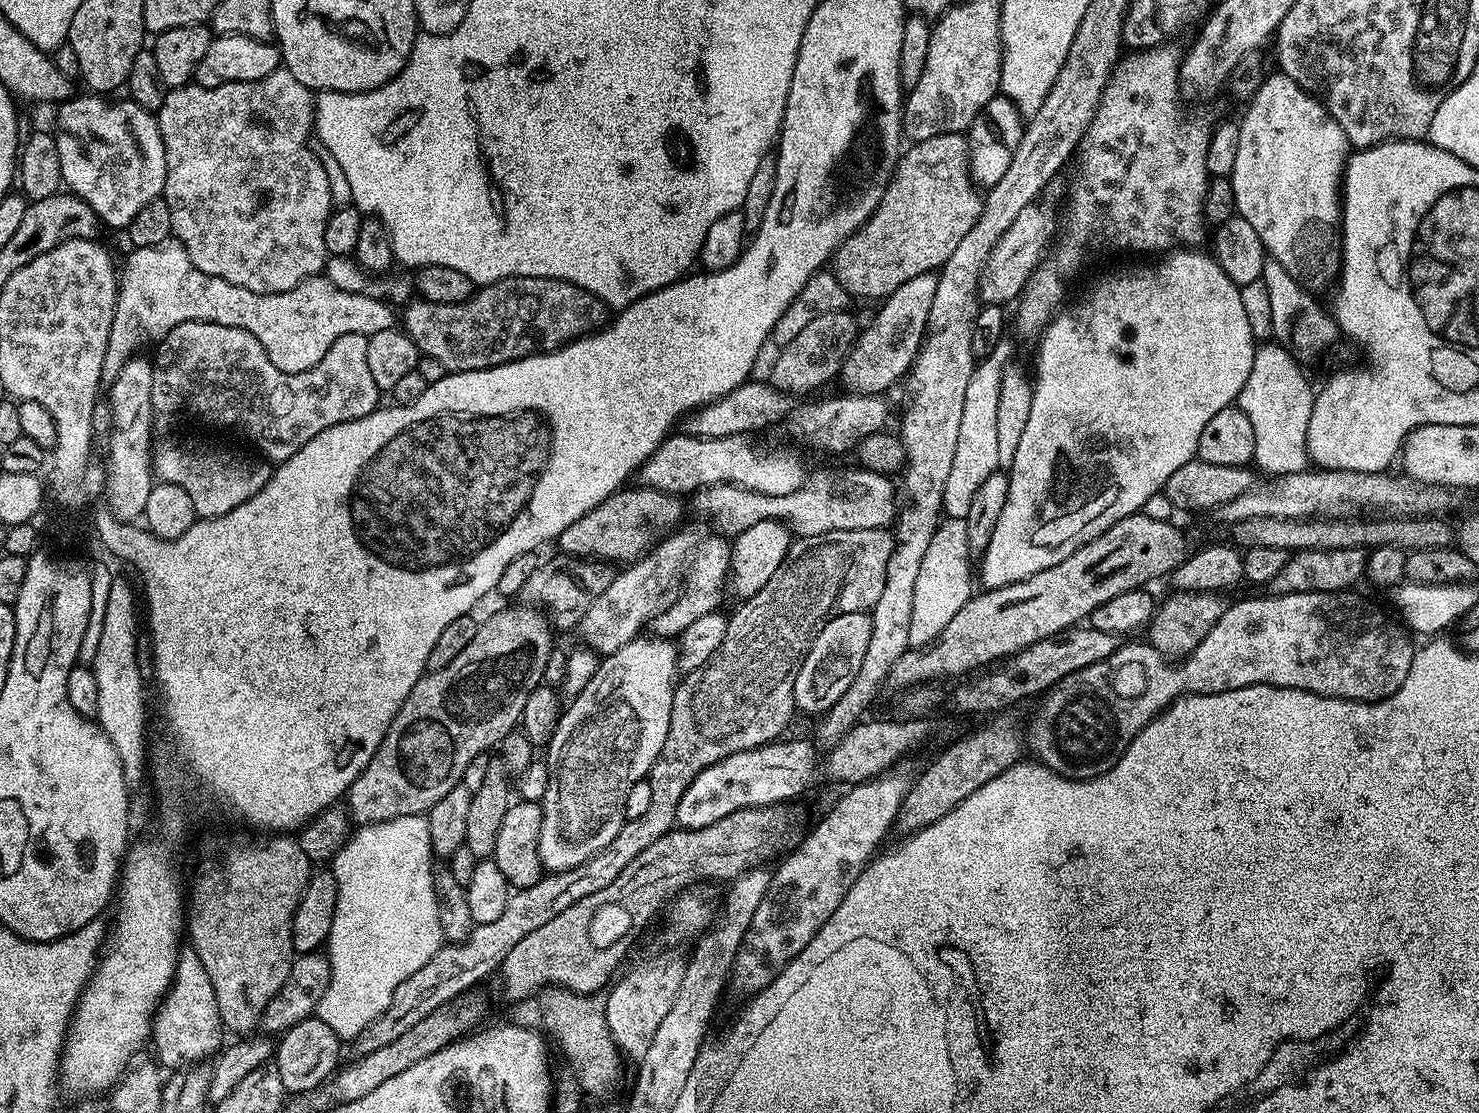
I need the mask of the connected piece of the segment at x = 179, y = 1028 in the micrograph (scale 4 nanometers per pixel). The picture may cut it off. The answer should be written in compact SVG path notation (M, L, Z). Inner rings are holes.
M191 946L179 949L174 975L163 998L164 1001L160 1000L155 1009L150 1033L151 1043L156 1043L155 1059L165 1069L168 1067L172 1068L168 1070L176 1070L179 1069L176 1068L179 1064L184 1064L187 1060L200 1060L212 1051L215 1053L216 1043L220 1040L220 1032L222 1033L220 1007L214 998L214 986L210 986L210 974L206 974L206 966L202 966L198 954Z

